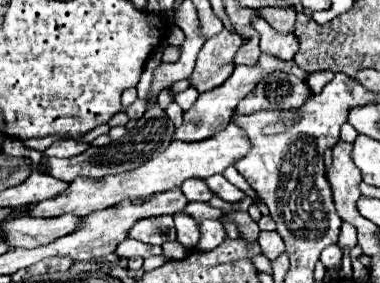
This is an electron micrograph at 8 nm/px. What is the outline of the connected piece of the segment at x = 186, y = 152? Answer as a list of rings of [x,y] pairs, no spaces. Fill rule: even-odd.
[[[229,123],[221,133],[197,141],[197,143],[183,143],[183,141],[171,141],[171,145],[159,153],[157,157],[149,159],[147,163],[143,163],[137,169],[125,171],[125,173],[117,173],[117,175],[109,175],[103,179],[75,179],[73,183],[69,183],[69,189],[63,195],[39,201],[29,215],[31,217],[59,217],[65,213],[77,215],[77,217],[85,217],[97,209],[107,209],[117,205],[119,201],[135,201],[135,199],[149,199],[155,193],[163,193],[169,191],[173,187],[179,187],[185,179],[207,179],[215,173],[223,173],[229,165],[233,165],[237,159],[241,159],[241,155],[245,155],[249,151],[249,139],[245,135],[245,131],[241,131],[241,127],[237,127],[235,123]]]

